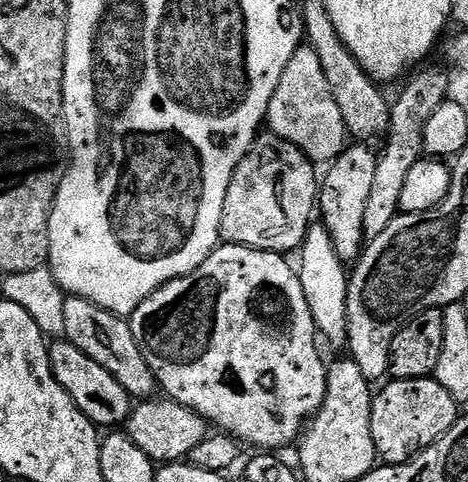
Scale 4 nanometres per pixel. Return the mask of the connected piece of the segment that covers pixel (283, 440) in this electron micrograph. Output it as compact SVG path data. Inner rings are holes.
M235 243L219 245L206 258L204 265L156 289L128 319L132 337L136 337L136 345L140 345L140 353L144 353L144 361L148 361L148 369L152 369L159 388L169 398L192 409L197 415L202 416L207 424L214 426L215 423L218 426L215 428L219 432L237 439L239 444L251 443L252 446L258 447L254 449L261 449L266 453L277 452L279 450L277 447L286 447L290 442L291 446L301 436L308 421L313 420L318 414L326 392L328 367L325 362L322 364L322 355L318 352L319 340L316 338L316 328L312 321L312 309L308 309L308 301L304 297L301 274L295 268L293 271L286 259L289 258L285 254L276 251L261 251L251 247L241 247Z

